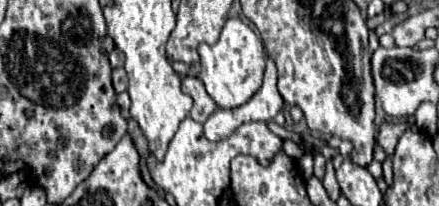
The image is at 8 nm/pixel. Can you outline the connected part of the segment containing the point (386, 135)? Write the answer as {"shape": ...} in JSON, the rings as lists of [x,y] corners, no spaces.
{"shape":[[[401,121],[401,123],[383,123],[383,125],[379,127],[377,143],[383,147],[383,151],[385,151],[387,155],[393,155],[395,147],[397,147],[397,141],[399,141],[399,137],[403,135],[405,129],[417,131],[417,125],[415,125],[415,123],[409,123],[409,121]]]}

